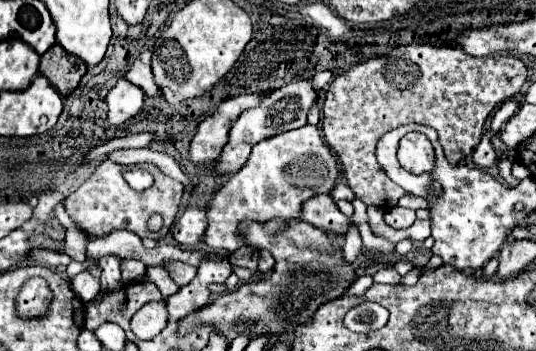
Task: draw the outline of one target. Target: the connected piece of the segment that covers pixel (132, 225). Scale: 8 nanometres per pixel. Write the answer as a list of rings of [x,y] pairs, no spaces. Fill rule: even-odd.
[[[110,159],[102,161],[94,173],[76,189],[72,191],[64,200],[66,213],[80,225],[80,229],[88,235],[88,237],[100,237],[106,235],[114,229],[126,229],[136,233],[138,237],[150,237],[150,239],[162,239],[166,237],[166,233],[172,227],[172,221],[178,213],[178,205],[182,199],[184,187],[182,183],[170,179],[168,175],[164,175],[156,165],[152,163],[140,163],[140,165],[118,165],[112,163]],[[134,169],[144,169],[154,177],[154,185],[144,189],[144,191],[134,191],[126,179],[124,179],[124,171],[134,171]],[[152,213],[160,213],[164,219],[164,227],[156,233],[148,231],[146,221]]]

